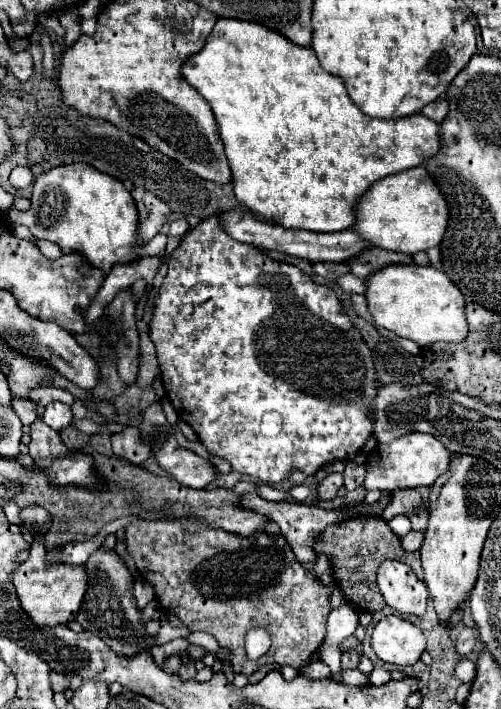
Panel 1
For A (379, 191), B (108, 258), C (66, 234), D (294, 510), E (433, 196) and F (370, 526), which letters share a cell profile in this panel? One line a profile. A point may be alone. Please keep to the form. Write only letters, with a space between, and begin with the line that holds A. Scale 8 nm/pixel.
A E
B C
D
F

